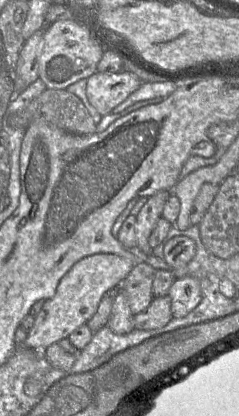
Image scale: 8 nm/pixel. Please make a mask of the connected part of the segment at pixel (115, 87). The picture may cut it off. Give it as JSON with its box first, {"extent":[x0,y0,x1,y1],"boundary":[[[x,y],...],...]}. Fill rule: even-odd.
{"extent":[86,71,142,116],"boundary":[[[97,71],[87,78],[86,94],[91,105],[105,116],[135,92],[142,83],[136,74],[129,71]]]}

